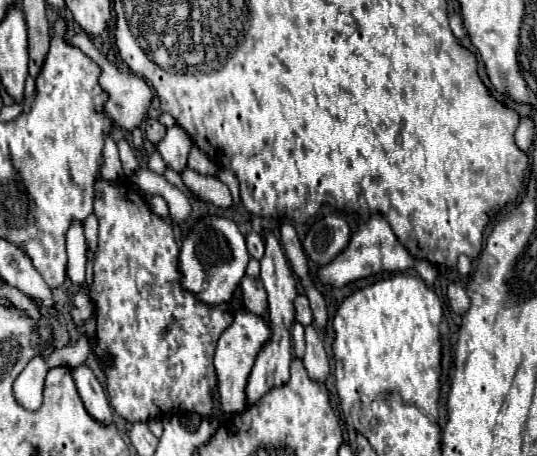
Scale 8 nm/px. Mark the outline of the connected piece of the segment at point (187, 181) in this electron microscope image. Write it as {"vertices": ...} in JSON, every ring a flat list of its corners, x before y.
{"vertices":[[184,169,182,181,200,201,210,201,212,205,222,207,222,209,232,207,232,195,218,177,206,177,206,175,198,175,192,169]]}

